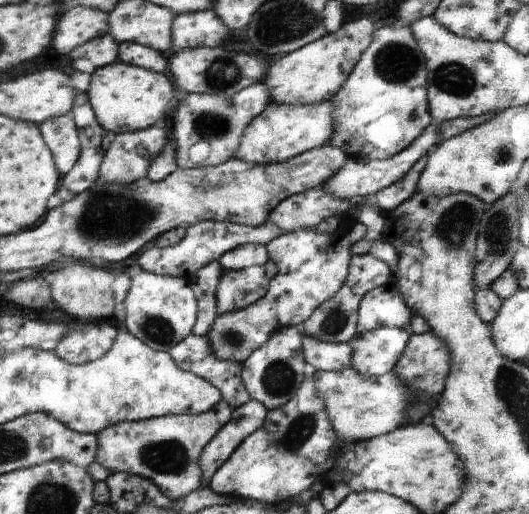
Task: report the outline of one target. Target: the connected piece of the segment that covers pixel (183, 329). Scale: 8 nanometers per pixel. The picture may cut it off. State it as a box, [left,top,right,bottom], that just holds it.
[122,271,198,353]

